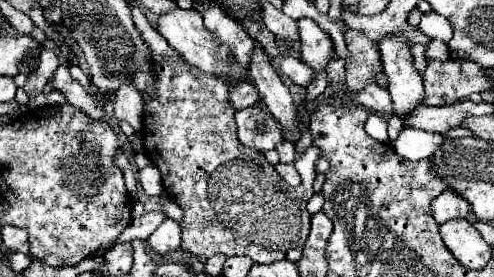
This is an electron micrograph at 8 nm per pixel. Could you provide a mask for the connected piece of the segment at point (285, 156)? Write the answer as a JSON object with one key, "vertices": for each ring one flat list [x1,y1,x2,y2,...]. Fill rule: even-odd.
{"vertices":[[284,140,282,144,278,144,278,154,280,154,280,162,282,164,292,164,294,162,294,144,292,142,288,142,288,140]]}

